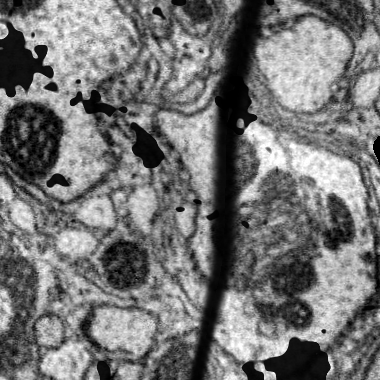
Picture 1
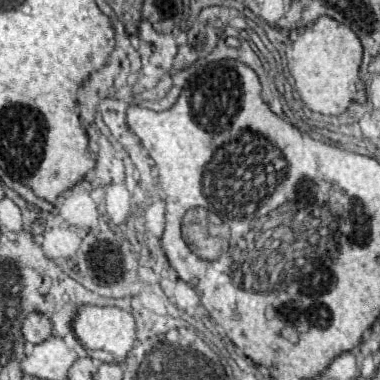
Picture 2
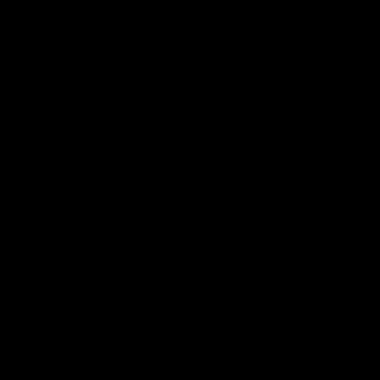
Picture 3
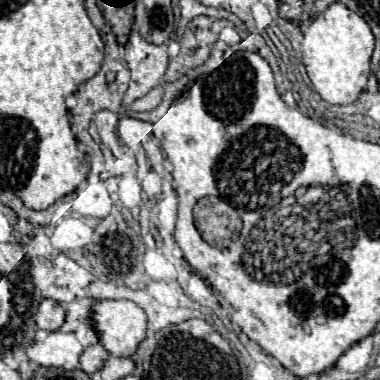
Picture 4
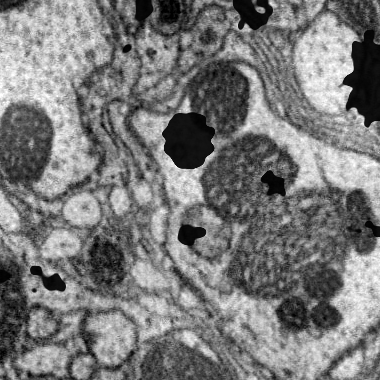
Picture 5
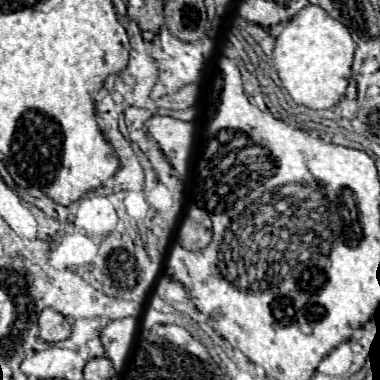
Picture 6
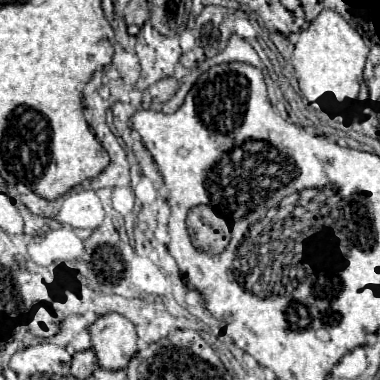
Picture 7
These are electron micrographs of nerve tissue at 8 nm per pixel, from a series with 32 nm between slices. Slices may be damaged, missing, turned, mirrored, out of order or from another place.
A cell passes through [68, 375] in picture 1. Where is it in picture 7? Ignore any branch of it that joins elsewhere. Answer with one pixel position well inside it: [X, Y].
[44, 358]

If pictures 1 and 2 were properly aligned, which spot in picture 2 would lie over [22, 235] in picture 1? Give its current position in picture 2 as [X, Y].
[10, 234]

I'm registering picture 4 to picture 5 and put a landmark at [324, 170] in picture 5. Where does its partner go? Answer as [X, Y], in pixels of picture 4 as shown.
[335, 160]

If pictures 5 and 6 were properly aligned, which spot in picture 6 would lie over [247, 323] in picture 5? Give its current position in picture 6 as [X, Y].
[237, 320]

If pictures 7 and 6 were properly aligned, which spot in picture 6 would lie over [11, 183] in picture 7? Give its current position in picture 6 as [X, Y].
[24, 188]

